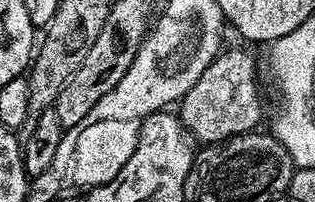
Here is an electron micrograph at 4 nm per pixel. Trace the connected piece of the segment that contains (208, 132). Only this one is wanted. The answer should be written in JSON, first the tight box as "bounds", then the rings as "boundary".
{"bounds":[178,48,264,145],"boundary":[[[240,48],[221,51],[210,66],[190,86],[178,104],[180,121],[188,129],[189,137],[201,145],[220,144],[243,132],[253,131],[264,116],[264,104],[260,101],[260,88],[256,85],[256,60]]]}

